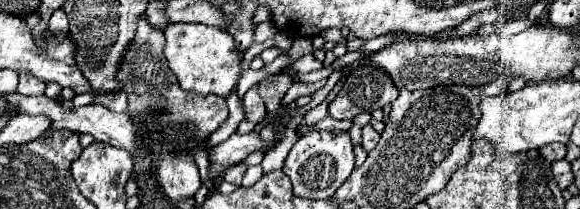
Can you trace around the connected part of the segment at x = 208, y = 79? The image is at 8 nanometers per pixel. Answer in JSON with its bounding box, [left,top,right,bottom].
[165,24,243,96]

